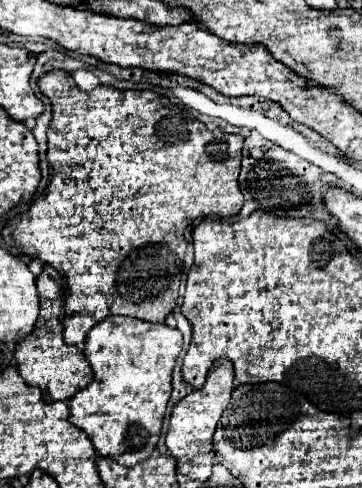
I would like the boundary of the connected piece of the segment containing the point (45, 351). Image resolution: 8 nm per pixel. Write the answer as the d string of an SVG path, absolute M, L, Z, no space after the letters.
M45 266L43 272L37 276L37 292L41 298L41 312L31 338L21 342L15 350L17 370L21 378L29 386L37 386L43 394L45 402L59 402L73 398L79 390L87 388L93 382L93 370L83 356L83 352L75 346L67 346L63 342L63 300L61 300L61 286L57 280L57 272L51 266Z

